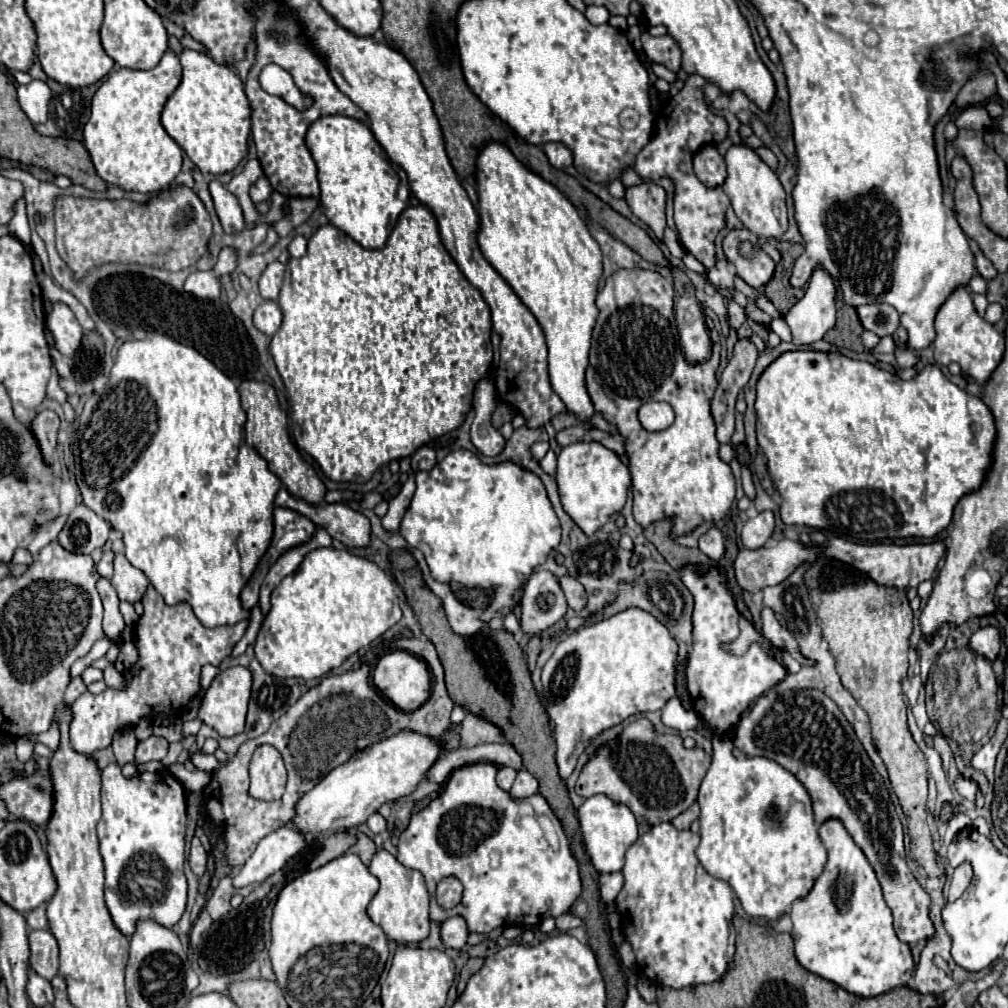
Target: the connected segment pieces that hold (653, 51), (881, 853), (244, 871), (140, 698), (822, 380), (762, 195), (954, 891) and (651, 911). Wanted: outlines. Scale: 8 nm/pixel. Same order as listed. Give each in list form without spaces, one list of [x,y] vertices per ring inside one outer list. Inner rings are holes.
[[[648,32],[642,34],[642,48],[644,54],[650,62],[654,64],[662,64],[672,72],[680,70],[680,48],[678,44],[672,40],[672,36],[650,36]]]
[[[788,690],[774,698],[764,694],[754,708],[742,716],[734,734],[734,746],[748,756],[766,756],[790,770],[812,796],[818,826],[830,818],[844,824],[880,880],[884,900],[894,914],[894,930],[902,942],[918,944],[934,938],[934,924],[928,916],[930,896],[910,874],[904,860],[906,852],[902,842],[902,824],[894,804],[888,798],[882,776],[876,768],[872,770],[872,760],[854,736],[850,722],[824,692]],[[786,726],[790,732],[782,738],[782,730]]]
[[[290,824],[270,832],[258,844],[254,854],[246,860],[246,864],[238,872],[234,872],[232,876],[234,888],[244,888],[266,880],[274,872],[282,870],[282,866],[292,856],[296,856],[304,846],[306,846],[306,838]]]
[[[148,586],[144,592],[142,604],[144,614],[134,624],[134,646],[138,650],[138,662],[122,672],[124,688],[106,688],[100,694],[84,692],[72,704],[70,746],[78,754],[90,756],[100,748],[108,748],[116,732],[136,728],[140,720],[154,722],[162,714],[180,718],[186,706],[202,690],[202,666],[212,664],[218,668],[222,660],[230,656],[232,648],[248,628],[248,620],[234,626],[206,628],[200,624],[194,612],[190,612],[190,606],[186,602],[168,606],[152,586]]]
[[[796,350],[786,352],[778,360],[774,360],[758,380],[756,386],[756,432],[758,444],[768,458],[768,472],[772,482],[776,484],[778,494],[782,496],[780,516],[788,526],[808,526],[818,530],[828,530],[840,534],[844,540],[856,544],[872,544],[882,540],[896,540],[896,538],[936,538],[948,524],[952,522],[952,512],[958,500],[964,494],[976,492],[990,466],[992,466],[992,452],[996,442],[996,426],[990,408],[976,396],[970,396],[966,390],[958,388],[950,382],[938,364],[928,364],[918,371],[917,376],[909,381],[896,378],[894,374],[876,368],[874,364],[850,360],[842,354],[832,352],[810,352],[810,350]]]
[[[732,146],[726,154],[728,178],[724,182],[724,192],[728,194],[732,208],[744,228],[754,232],[760,240],[780,238],[788,230],[788,210],[786,210],[786,194],[778,180],[778,176],[760,160],[760,156],[746,146]]]
[[[960,864],[954,868],[954,876],[950,880],[950,892],[948,892],[948,902],[954,902],[958,896],[962,896],[962,892],[968,888],[970,880],[972,880],[972,868],[970,864]]]
[[[670,822],[652,826],[642,834],[626,852],[624,886],[616,898],[616,910],[620,914],[620,926],[626,942],[636,954],[636,966],[652,984],[666,988],[686,988],[696,984],[708,984],[722,978],[728,962],[735,953],[735,938],[731,936],[730,920],[734,916],[734,892],[732,888],[710,876],[696,858],[700,836],[690,830],[676,830]]]

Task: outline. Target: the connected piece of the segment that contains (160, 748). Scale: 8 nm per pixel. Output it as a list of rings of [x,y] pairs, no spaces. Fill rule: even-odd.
[[[152,734],[150,738],[138,742],[138,750],[136,750],[136,762],[150,762],[150,760],[162,760],[168,752],[168,740],[162,736]]]

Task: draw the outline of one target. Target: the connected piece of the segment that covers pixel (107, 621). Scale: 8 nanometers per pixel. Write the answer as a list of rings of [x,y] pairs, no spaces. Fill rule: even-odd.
[[[100,578],[98,580],[98,592],[102,596],[102,602],[104,602],[104,632],[106,632],[106,638],[112,640],[112,642],[118,642],[122,644],[124,642],[124,620],[122,620],[122,614],[118,610],[118,596],[116,596],[116,590],[114,586],[110,584],[108,578]]]

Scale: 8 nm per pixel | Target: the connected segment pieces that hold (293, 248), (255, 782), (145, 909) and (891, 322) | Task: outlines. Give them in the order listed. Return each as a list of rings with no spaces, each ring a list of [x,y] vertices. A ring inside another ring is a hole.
[[[294,236],[292,242],[290,242],[290,246],[288,246],[288,250],[290,250],[290,254],[292,254],[294,258],[304,256],[304,254],[306,254],[306,238],[302,238],[302,236]]]
[[[274,746],[256,748],[250,762],[250,796],[258,800],[276,800],[284,794],[286,768]]]
[[[108,764],[102,772],[102,818],[98,822],[100,854],[106,868],[106,906],[112,914],[116,928],[130,936],[138,920],[152,918],[158,924],[172,928],[186,908],[186,876],[184,876],[184,836],[186,836],[186,794],[182,784],[168,772],[168,784],[164,776],[154,772],[142,772],[132,778],[124,778],[118,764]]]
[[[866,304],[856,308],[862,326],[878,336],[892,336],[898,328],[900,316],[888,304]]]

